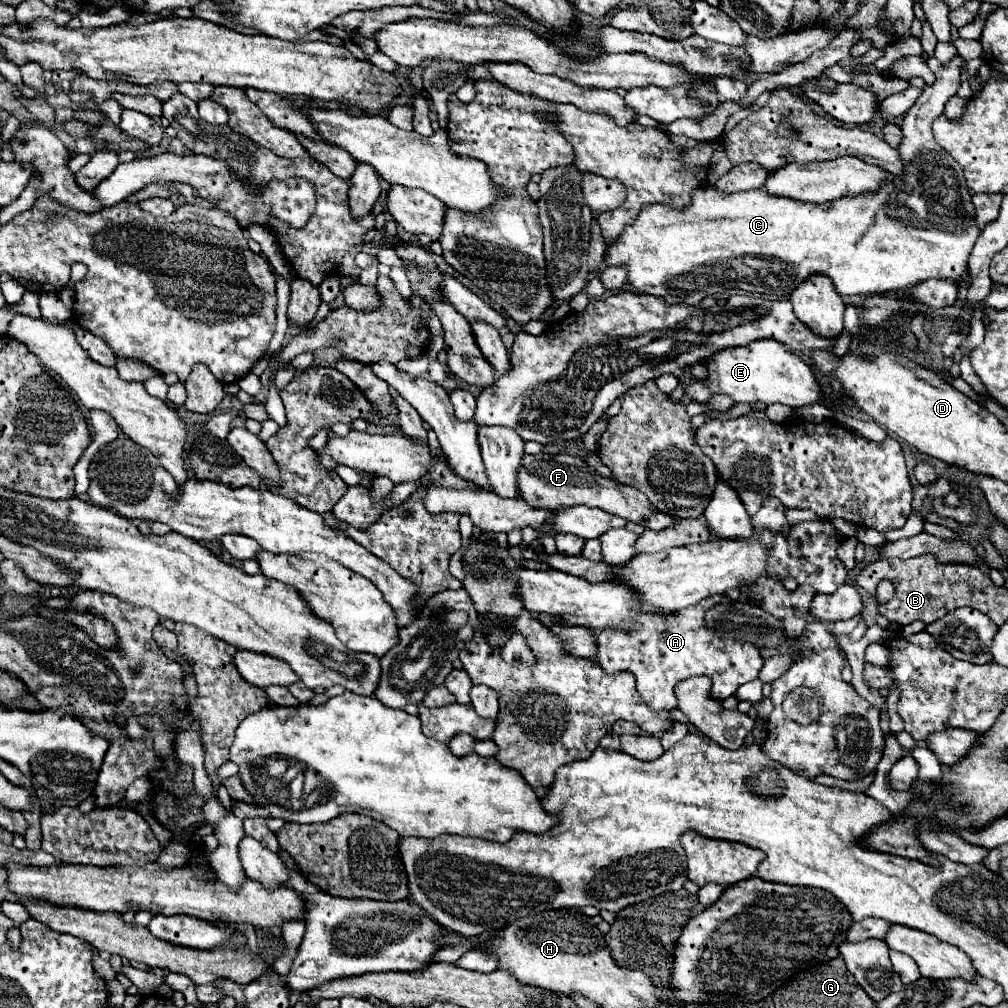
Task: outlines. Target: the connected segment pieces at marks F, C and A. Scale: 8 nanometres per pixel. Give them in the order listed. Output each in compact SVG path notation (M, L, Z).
M563 453L563 455L523 455L521 471L517 479L517 491L521 491L521 499L525 499L533 507L555 509L557 507L575 507L587 505L597 507L607 513L625 517L633 523L639 523L647 529L663 529L675 523L673 517L651 507L651 501L637 489L621 485L613 479L605 479L591 465L587 465L581 457Z
M955 55L949 63L941 63L933 56L927 65L935 73L935 81L923 87L917 103L905 113L901 123L903 143L897 149L907 169L901 181L911 187L911 193L897 191L893 183L885 183L877 195L847 195L845 199L817 205L769 195L763 189L725 195L711 185L701 185L693 191L693 203L689 203L689 207L643 207L635 223L629 223L607 247L607 265L625 265L627 283L633 285L635 293L655 295L667 303L693 305L699 305L707 295L719 289L741 289L769 299L787 299L789 293L811 275L829 277L839 295L881 295L909 289L927 279L951 279L961 283L969 277L967 259L979 237L975 207L961 165L947 151L941 151L933 139L931 125L933 119L943 115L947 99L957 95L965 59Z
M713 595L713 599L705 599L693 607L667 613L663 617L645 615L645 623L643 619L635 621L635 625L625 631L609 627L597 635L597 663L605 673L633 673L643 703L657 713L675 709L675 685L693 675L705 675L711 679L713 699L721 701L731 697L735 695L737 687L757 679L759 669L763 667L763 659L753 643L721 639L721 635L713 635L713 631L705 627L705 611L717 603L731 603L731 599L727 595Z

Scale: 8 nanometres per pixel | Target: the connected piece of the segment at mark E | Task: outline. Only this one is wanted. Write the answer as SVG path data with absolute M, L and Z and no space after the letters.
M771 339L753 341L745 347L721 349L709 361L707 371L709 371L709 377L705 381L695 381L689 375L689 371L683 369L681 381L691 401L707 403L711 395L729 395L737 403L755 403L755 401L761 401L765 405L781 403L793 409L813 405L813 403L821 403L827 407L835 405L833 401L823 399L819 381L815 379L811 367L805 361L801 361L797 355L785 351L783 343L777 343Z

